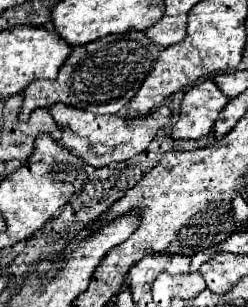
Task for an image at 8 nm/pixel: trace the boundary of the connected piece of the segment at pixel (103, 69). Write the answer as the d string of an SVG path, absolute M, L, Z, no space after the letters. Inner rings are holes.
M130 31L124 35L108 35L104 39L90 41L74 47L56 79L32 81L24 91L24 103L18 113L18 121L28 121L28 115L38 107L50 107L64 103L68 107L84 109L96 115L118 113L138 91L144 77L152 71L162 47L148 43L144 31Z

